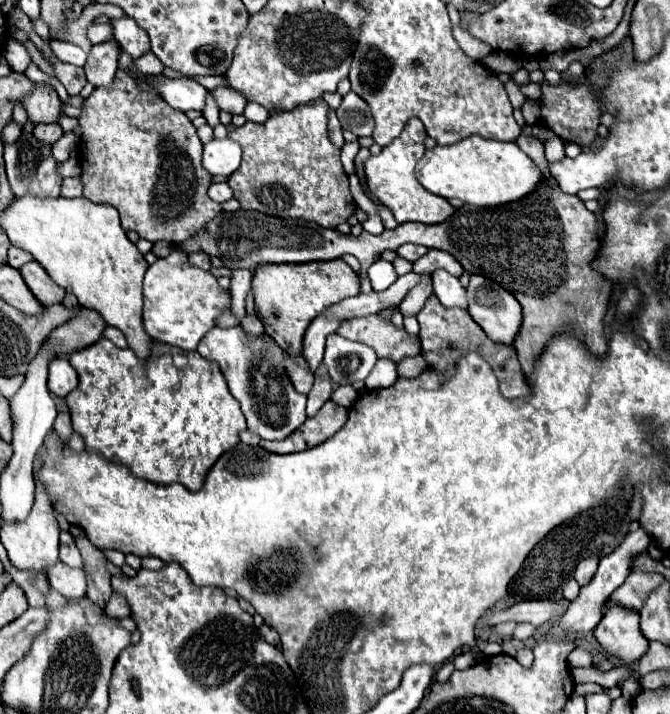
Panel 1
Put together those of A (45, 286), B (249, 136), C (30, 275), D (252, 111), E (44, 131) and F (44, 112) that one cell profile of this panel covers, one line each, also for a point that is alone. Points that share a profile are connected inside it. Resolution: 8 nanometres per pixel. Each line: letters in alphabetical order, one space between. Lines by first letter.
A C
B
D
E
F

